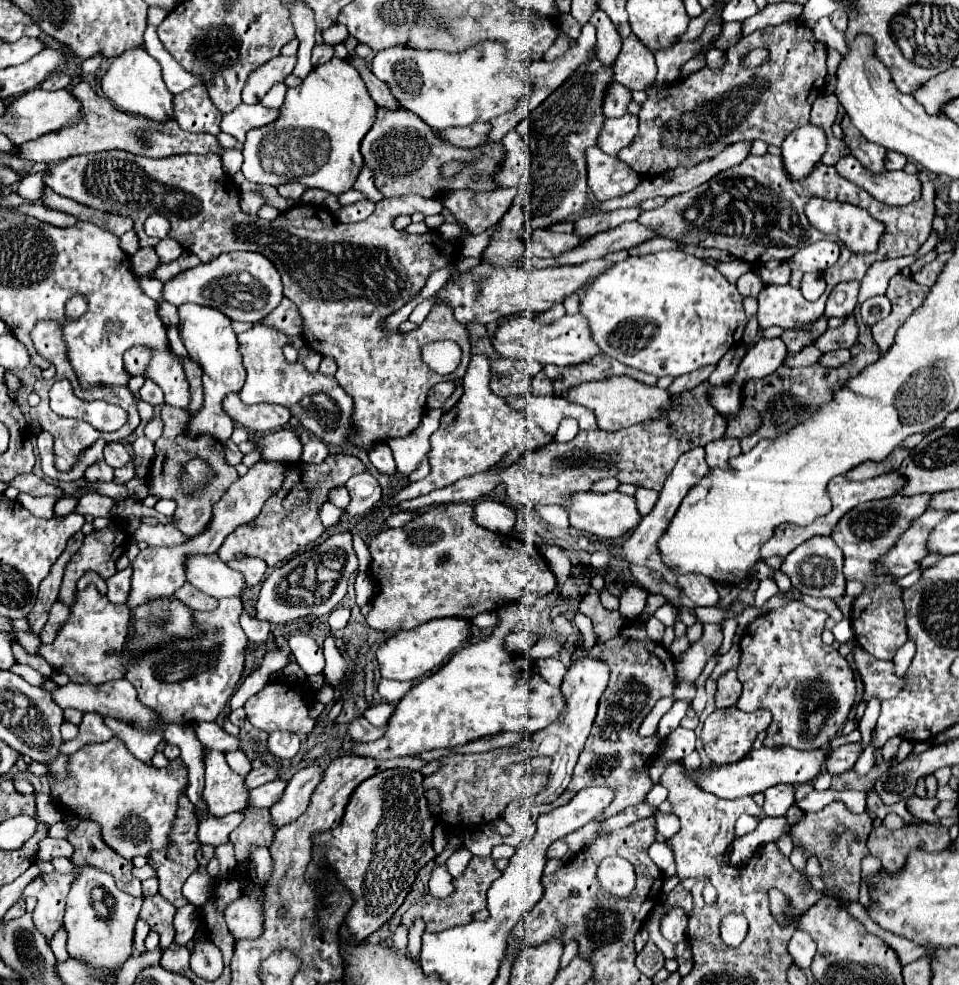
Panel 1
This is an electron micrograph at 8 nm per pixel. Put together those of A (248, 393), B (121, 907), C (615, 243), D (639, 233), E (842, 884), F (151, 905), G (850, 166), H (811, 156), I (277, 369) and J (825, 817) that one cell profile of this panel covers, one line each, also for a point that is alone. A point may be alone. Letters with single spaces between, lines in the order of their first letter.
A I
B
C D
E J
F
G
H

